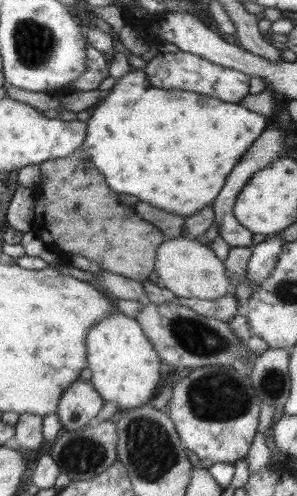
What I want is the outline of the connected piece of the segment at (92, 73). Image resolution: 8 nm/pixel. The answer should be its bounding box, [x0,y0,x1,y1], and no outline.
[72,36,110,94]

